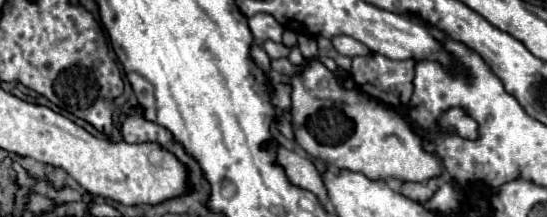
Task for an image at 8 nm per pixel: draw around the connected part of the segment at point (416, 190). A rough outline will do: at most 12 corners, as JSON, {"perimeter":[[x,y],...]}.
{"perimeter":[[439,179],[403,183],[403,195],[413,201],[427,199]]}

